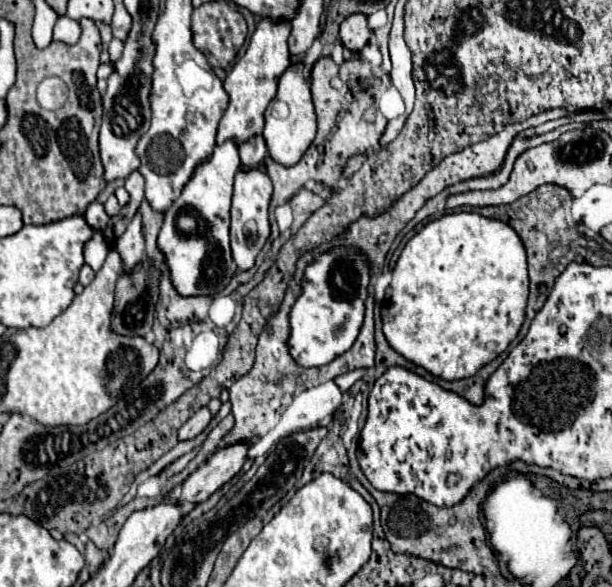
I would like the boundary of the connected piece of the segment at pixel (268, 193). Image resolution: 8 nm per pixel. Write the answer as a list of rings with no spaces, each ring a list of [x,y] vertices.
[[[238,170],[236,180],[234,180],[234,196],[232,196],[232,226],[230,226],[230,246],[232,246],[232,256],[238,266],[238,270],[250,270],[256,262],[258,252],[266,244],[270,236],[270,218],[268,218],[268,208],[272,200],[272,182],[268,174],[262,170],[254,172],[242,172]]]

